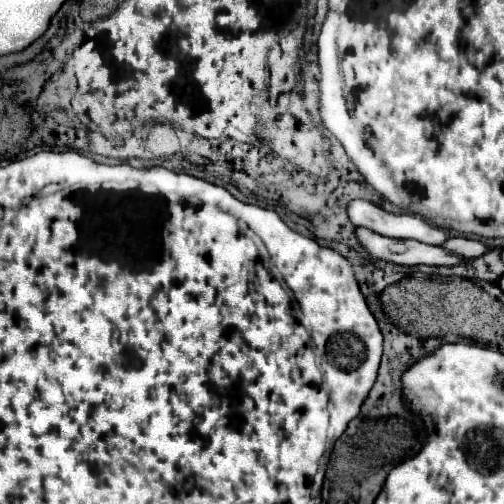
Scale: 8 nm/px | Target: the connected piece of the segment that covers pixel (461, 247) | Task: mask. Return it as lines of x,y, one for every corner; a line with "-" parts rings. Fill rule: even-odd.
452,238
444,244
444,248
448,248
450,252
458,252
462,256
468,256
468,258
478,258
478,256
484,256
490,248
480,242
480,240
470,240
470,238

